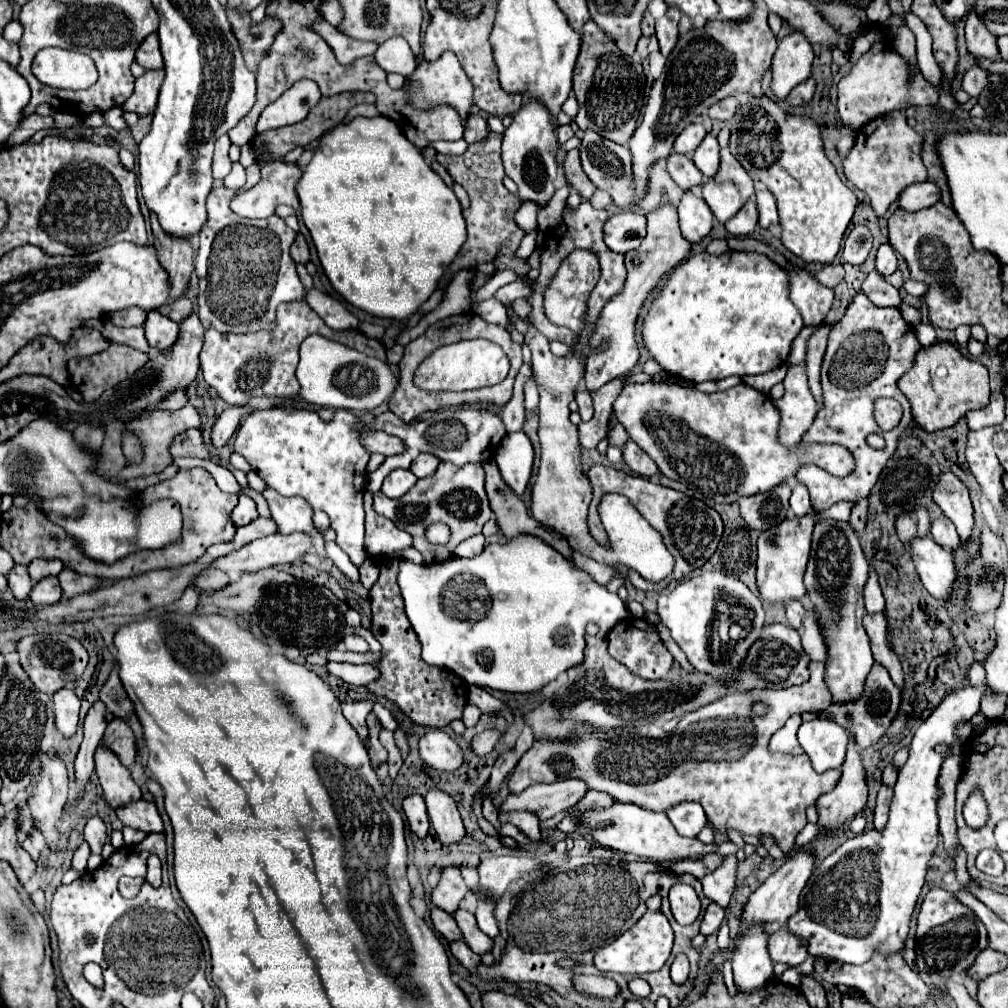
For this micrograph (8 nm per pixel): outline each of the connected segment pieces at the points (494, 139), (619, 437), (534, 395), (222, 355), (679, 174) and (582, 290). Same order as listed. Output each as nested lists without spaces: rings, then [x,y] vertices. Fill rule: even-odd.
[[[489,132],[487,142],[471,144],[463,156],[437,154],[437,162],[451,174],[451,178],[457,184],[461,184],[467,190],[469,200],[471,200],[471,206],[467,210],[463,210],[463,216],[467,220],[469,238],[463,244],[463,248],[459,250],[459,254],[455,256],[455,260],[451,262],[451,266],[449,266],[451,272],[471,268],[471,270],[479,270],[485,274],[493,274],[493,272],[509,268],[509,266],[517,272],[517,276],[523,276],[529,272],[529,266],[525,264],[525,260],[521,260],[521,262],[513,260],[515,248],[519,246],[519,242],[525,234],[513,222],[513,214],[521,206],[521,202],[515,194],[507,192],[501,182],[505,176],[503,166],[501,166],[501,140],[503,140],[501,134]]]
[[[615,422],[615,424],[609,426],[609,444],[611,446],[619,446],[621,448],[627,442],[627,438],[629,436],[627,436],[627,432],[623,430],[623,426],[619,422]]]
[[[533,374],[524,386],[524,397],[525,408],[530,412],[537,412],[539,404],[539,395]]]
[[[291,302],[281,304],[277,308],[277,328],[265,336],[265,332],[255,334],[221,334],[215,328],[205,332],[205,344],[201,350],[201,372],[209,388],[213,388],[219,398],[227,404],[243,406],[253,396],[295,396],[299,392],[299,382],[295,376],[295,368],[299,364],[299,344],[311,336],[321,334],[325,338],[347,342],[349,348],[365,352],[369,356],[377,356],[385,360],[385,348],[379,340],[369,340],[359,330],[331,330],[325,322],[313,312],[307,304]]]
[[[673,152],[667,158],[667,172],[675,180],[675,184],[679,188],[683,188],[683,190],[689,190],[689,188],[693,188],[697,184],[703,184],[703,174],[693,164],[693,160],[687,158],[687,156],[679,156],[679,154]]]
[[[575,250],[571,252],[563,262],[563,266],[559,266],[559,272],[553,274],[547,290],[545,290],[545,296],[543,296],[543,312],[545,316],[557,324],[557,326],[569,326],[567,320],[571,320],[571,312],[575,312],[575,332],[579,332],[583,328],[583,316],[585,316],[585,302],[591,294],[591,290],[595,288],[597,280],[599,280],[599,262],[595,258],[593,252],[587,252],[587,250]],[[561,282],[567,282],[567,284],[561,284]]]

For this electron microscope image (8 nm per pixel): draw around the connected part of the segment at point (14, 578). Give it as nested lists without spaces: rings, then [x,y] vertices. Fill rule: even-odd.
[[[15,564],[13,570],[9,572],[7,580],[9,580],[9,588],[15,594],[15,598],[21,600],[21,598],[27,598],[29,596],[31,588],[33,588],[33,582],[31,582],[31,576],[27,572],[27,566]]]

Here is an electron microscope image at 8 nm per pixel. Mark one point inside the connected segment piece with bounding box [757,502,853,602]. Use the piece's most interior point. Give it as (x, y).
(781, 561)

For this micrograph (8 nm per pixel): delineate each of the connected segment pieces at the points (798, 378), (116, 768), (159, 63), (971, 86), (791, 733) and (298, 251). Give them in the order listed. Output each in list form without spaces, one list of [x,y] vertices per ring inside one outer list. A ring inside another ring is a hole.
[[[799,364],[787,368],[783,386],[783,398],[775,400],[775,406],[781,414],[779,442],[787,448],[793,448],[793,444],[799,444],[801,434],[813,424],[817,414],[817,402],[811,396],[805,368]]]
[[[99,746],[95,752],[95,772],[99,776],[103,796],[111,808],[119,808],[131,800],[141,798],[141,788],[131,780],[131,772],[119,764],[115,752]]]
[[[149,34],[137,48],[137,62],[145,68],[145,70],[155,70],[155,68],[163,68],[163,58],[159,52],[159,38],[157,34]]]
[[[973,66],[963,76],[963,90],[969,96],[979,96],[979,92],[983,92],[983,88],[987,88],[987,72],[985,72],[985,68]]]
[[[800,715],[790,717],[783,726],[783,730],[779,730],[771,738],[771,742],[769,742],[771,752],[785,752],[785,754],[795,754],[795,756],[803,754],[803,748],[797,742],[797,731],[801,723]]]
[[[301,234],[297,236],[297,240],[291,246],[291,258],[295,264],[307,264],[309,262],[309,248],[307,248],[307,242]]]

